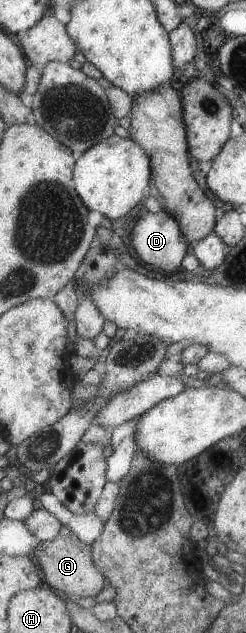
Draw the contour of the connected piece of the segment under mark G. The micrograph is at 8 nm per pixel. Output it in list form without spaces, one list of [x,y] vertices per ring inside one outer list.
[[[64,525],[58,536],[51,541],[42,541],[34,552],[37,564],[43,570],[45,581],[58,592],[67,596],[84,598],[96,596],[108,585],[104,573],[96,566],[93,545],[84,544],[68,526]]]

